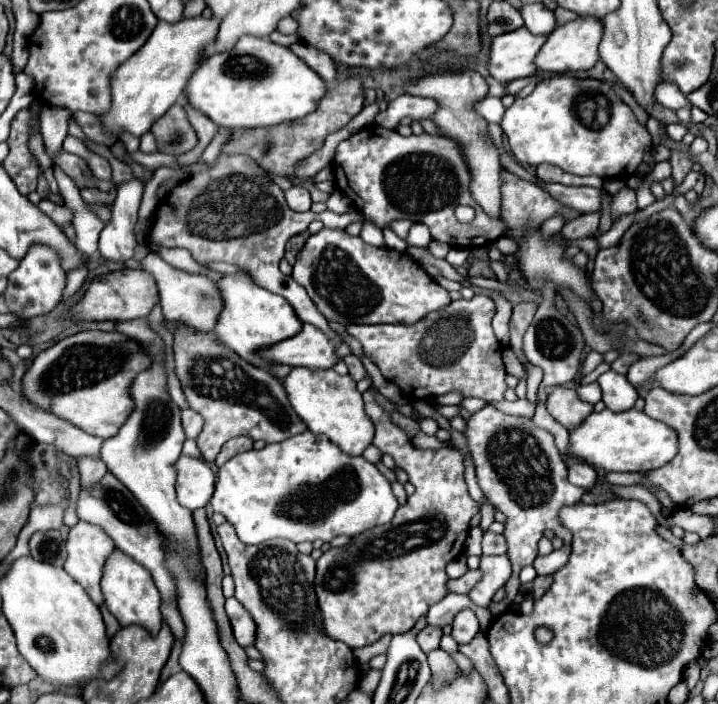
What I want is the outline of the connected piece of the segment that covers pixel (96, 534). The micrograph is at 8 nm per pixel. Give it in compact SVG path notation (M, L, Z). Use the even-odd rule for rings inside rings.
M78 521L76 527L70 529L66 541L68 559L64 569L86 589L88 597L100 607L104 603L100 579L104 575L104 563L114 553L112 539L90 523Z

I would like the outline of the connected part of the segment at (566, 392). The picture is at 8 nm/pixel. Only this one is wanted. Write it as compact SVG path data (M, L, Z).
M554 387L552 393L548 395L546 409L560 425L564 425L568 431L572 431L578 427L578 423L582 423L592 413L594 407L590 403L580 401L574 389Z

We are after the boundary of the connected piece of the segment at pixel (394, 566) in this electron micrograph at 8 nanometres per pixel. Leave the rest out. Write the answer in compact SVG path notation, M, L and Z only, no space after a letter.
M370 391L364 393L364 407L366 415L372 419L376 429L372 445L376 445L382 453L390 453L394 457L396 465L408 473L410 483L416 487L416 491L408 497L408 501L402 507L398 507L394 519L388 525L378 525L364 531L362 535L352 537L348 547L330 547L318 559L314 587L318 595L318 605L324 613L326 633L332 639L344 641L352 649L370 645L384 633L410 631L416 625L416 621L422 615L426 615L428 607L438 603L448 593L446 565L462 555L464 541L470 529L470 519L480 511L480 503L476 503L468 495L468 487L464 481L464 455L458 453L458 449L444 447L438 451L424 451L414 447L406 433L390 421L388 413L382 411L382 407L376 403Z

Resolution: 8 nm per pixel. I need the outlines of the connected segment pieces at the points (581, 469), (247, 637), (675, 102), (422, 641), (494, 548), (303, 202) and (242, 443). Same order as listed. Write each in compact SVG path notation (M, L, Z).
M574 463L574 465L570 467L568 481L570 481L572 485L584 487L584 489L592 489L594 483L596 483L596 471L594 471L592 467L588 467L586 463Z
M234 597L226 599L226 613L232 623L232 631L234 631L238 645L240 647L254 645L254 631L256 631L254 619L250 619L250 613L242 607L242 603L238 603L238 599Z
M664 81L662 85L656 87L656 101L658 101L660 105L668 107L668 109L674 109L674 111L690 105L688 99L686 99L686 95L684 95L684 93L678 89L678 85L672 83L672 81Z
M426 625L418 635L416 635L416 641L420 645L420 649L424 653L430 653L434 649L440 647L440 637L442 637L442 629L440 627L430 627Z
M486 531L482 539L482 555L502 555L506 553L506 539L504 535L496 535Z
M290 187L284 195L288 201L288 207L294 211L308 211L312 205L312 199L306 187Z
M234 437L234 439L230 439L230 441L222 447L222 451L220 451L218 459L216 459L216 465L220 467L220 465L226 463L228 459L232 459L234 455L244 453L244 451L250 451L252 445L254 445L254 441L252 441L250 437Z

